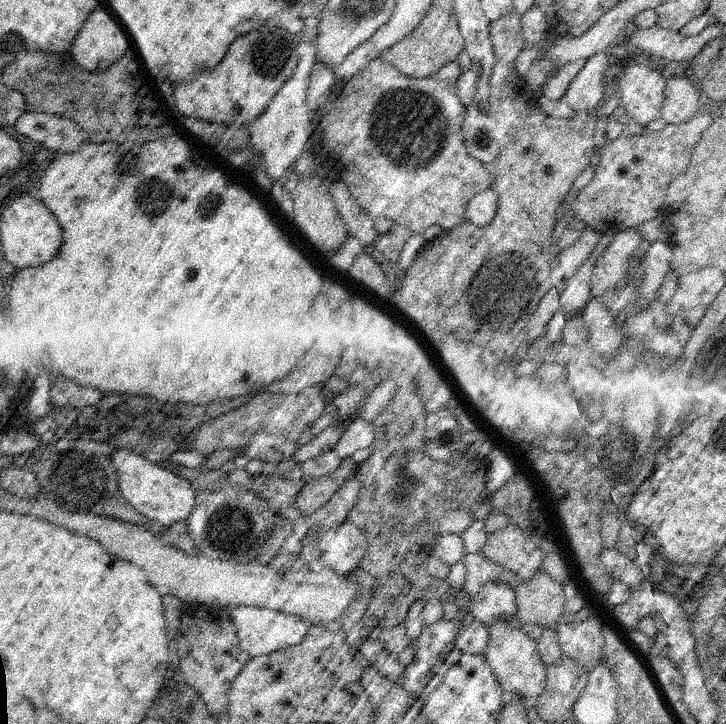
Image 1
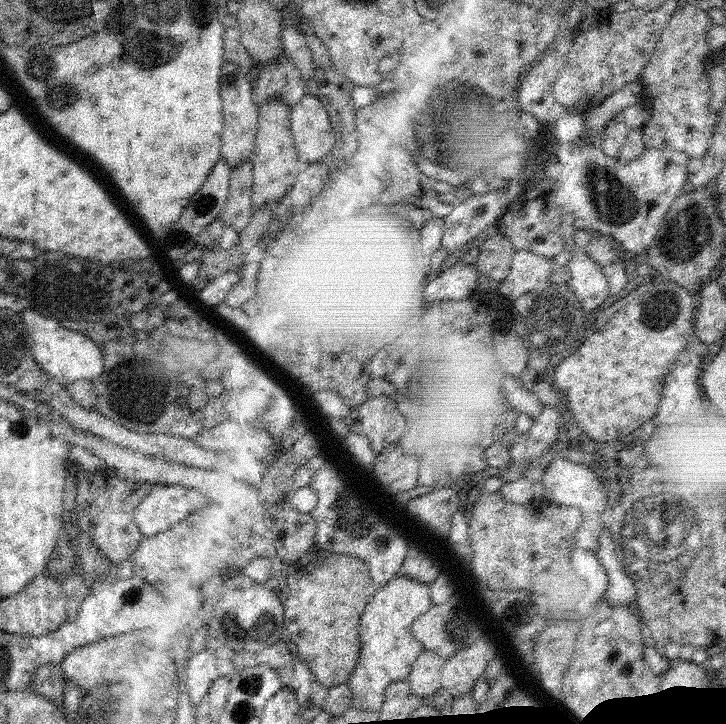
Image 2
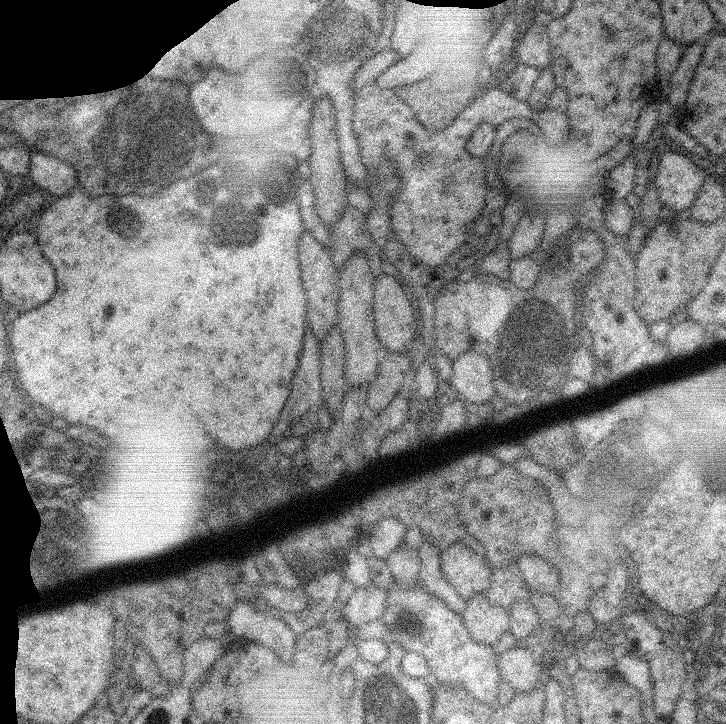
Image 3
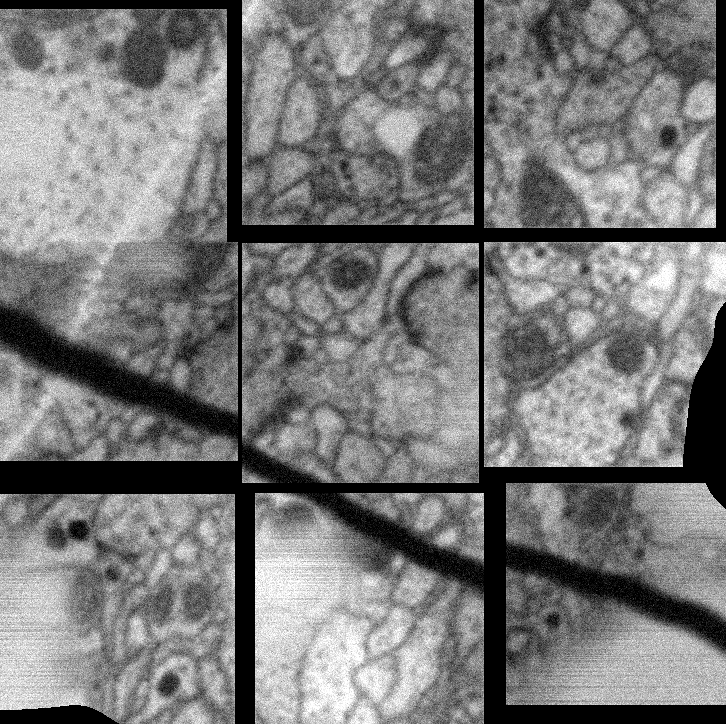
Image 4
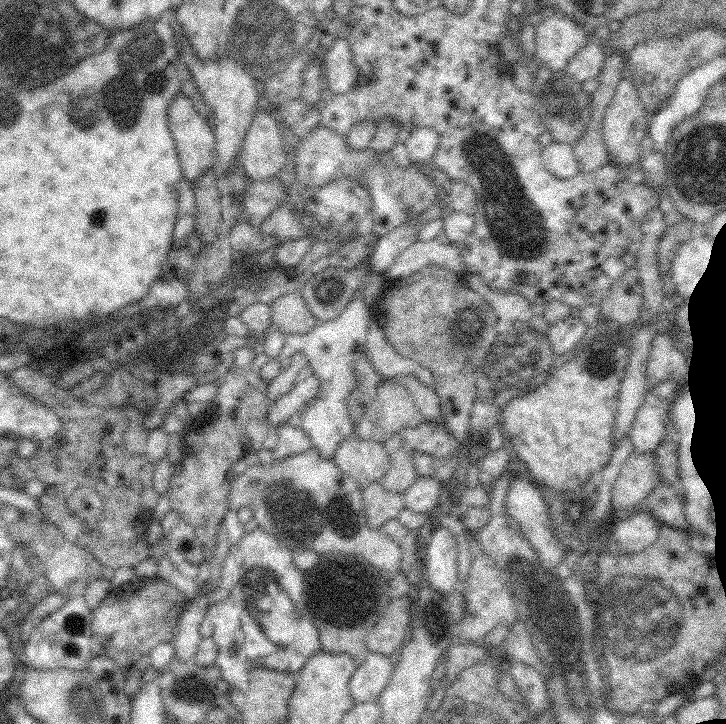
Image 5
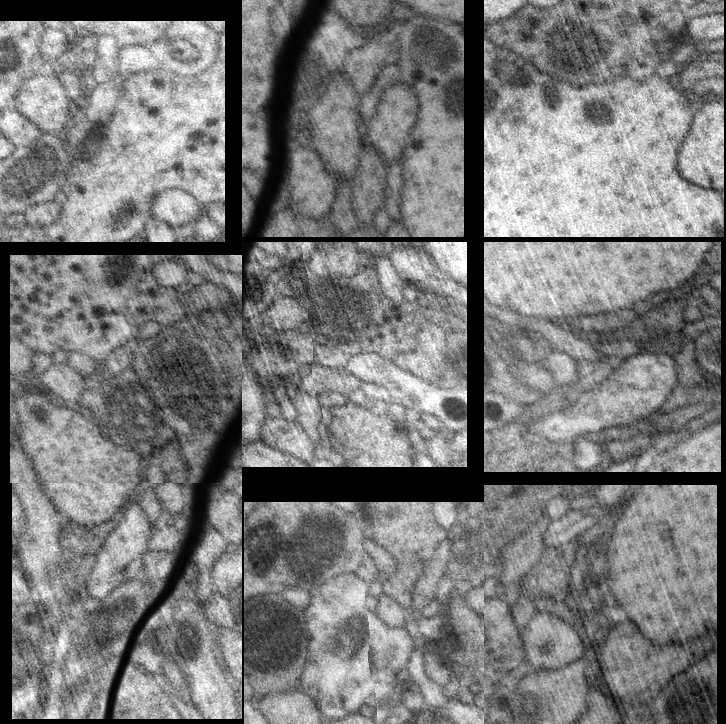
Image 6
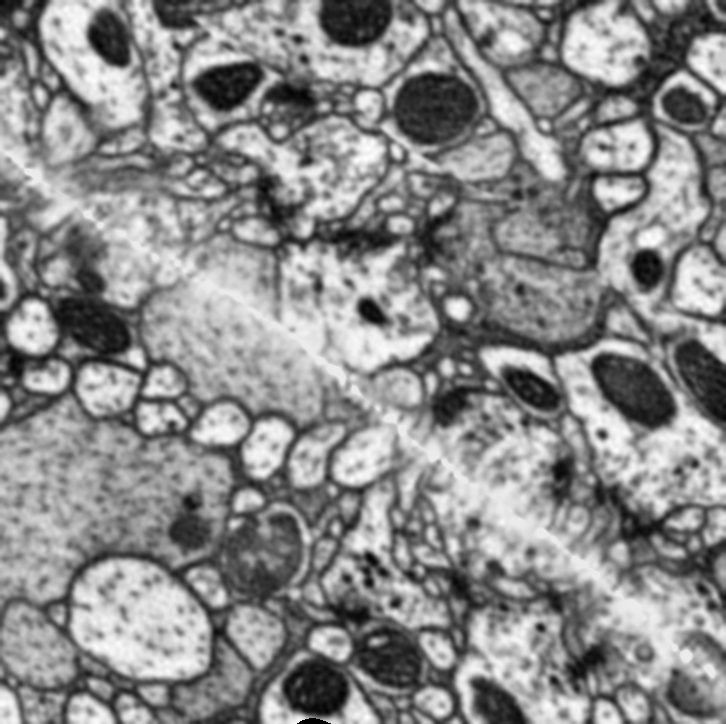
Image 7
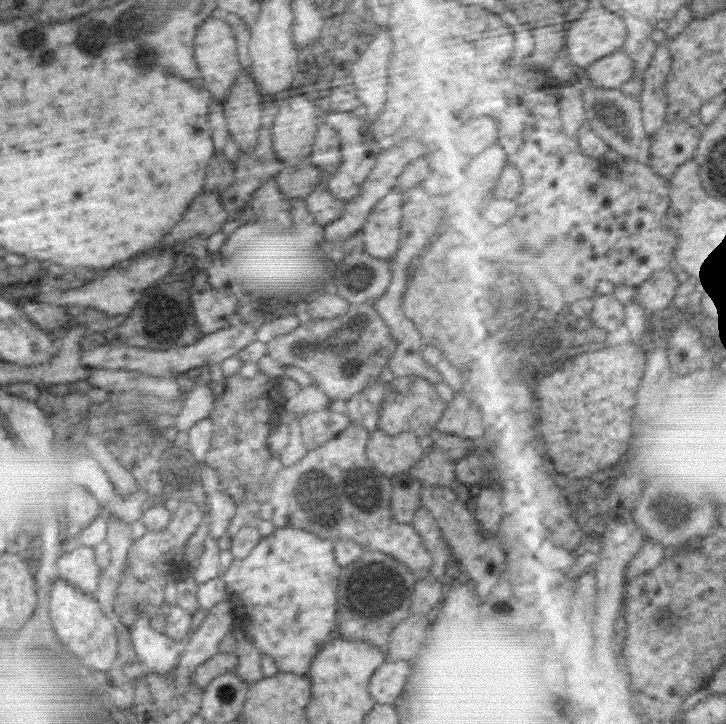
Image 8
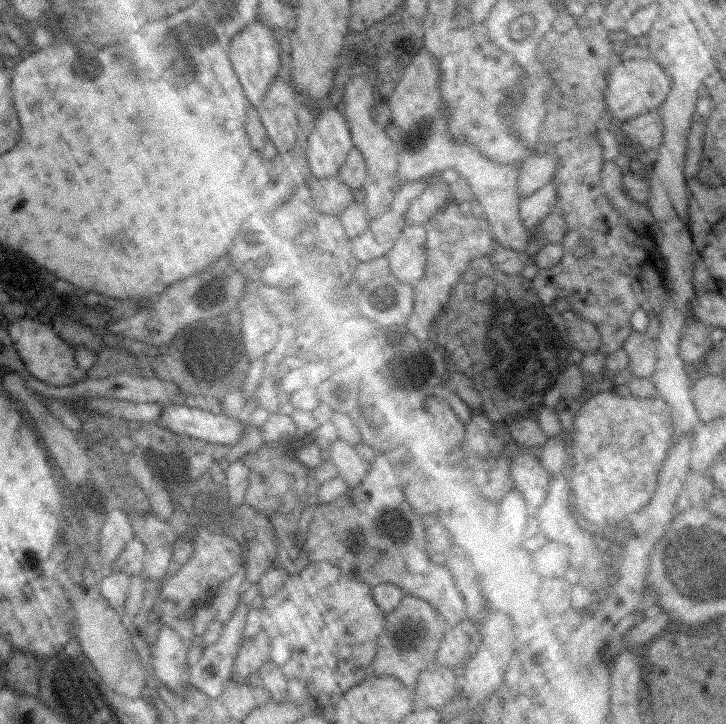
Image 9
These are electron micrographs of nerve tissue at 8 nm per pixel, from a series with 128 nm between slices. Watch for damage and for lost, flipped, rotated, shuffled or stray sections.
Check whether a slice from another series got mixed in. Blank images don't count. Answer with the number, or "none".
7

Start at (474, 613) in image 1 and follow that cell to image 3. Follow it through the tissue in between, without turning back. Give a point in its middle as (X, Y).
(432, 580)

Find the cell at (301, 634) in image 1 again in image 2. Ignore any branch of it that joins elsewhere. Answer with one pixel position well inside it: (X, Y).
(167, 505)

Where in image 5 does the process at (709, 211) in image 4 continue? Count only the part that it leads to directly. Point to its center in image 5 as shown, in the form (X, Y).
(675, 237)

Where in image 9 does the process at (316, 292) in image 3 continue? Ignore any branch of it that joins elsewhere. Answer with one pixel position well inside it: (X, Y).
(256, 53)

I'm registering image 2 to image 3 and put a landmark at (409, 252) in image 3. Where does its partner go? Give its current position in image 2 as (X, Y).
(333, 59)

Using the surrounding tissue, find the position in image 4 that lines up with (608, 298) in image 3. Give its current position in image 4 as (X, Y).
(517, 125)

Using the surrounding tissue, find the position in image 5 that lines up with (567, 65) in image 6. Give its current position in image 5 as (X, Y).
(32, 59)

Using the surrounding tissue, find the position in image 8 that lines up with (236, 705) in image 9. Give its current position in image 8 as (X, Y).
(204, 664)

